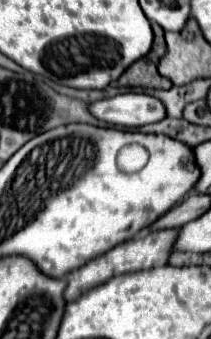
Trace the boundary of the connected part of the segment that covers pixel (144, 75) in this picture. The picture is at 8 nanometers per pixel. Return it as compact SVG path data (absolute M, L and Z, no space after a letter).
M151 24L151 26L153 26L153 32L155 32L153 48L147 56L143 56L133 66L129 66L129 70L125 70L125 74L119 78L121 86L129 86L129 88L163 88L163 90L169 90L173 86L167 78L163 78L157 72L157 60L161 58L159 52L165 52L165 42L163 42L161 26L157 26L157 24Z

